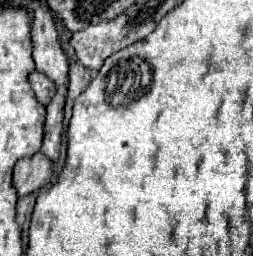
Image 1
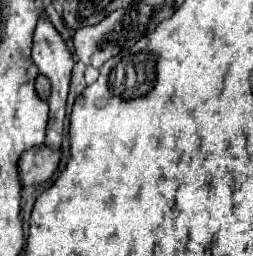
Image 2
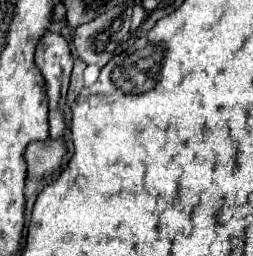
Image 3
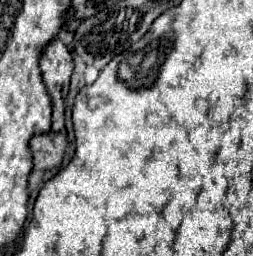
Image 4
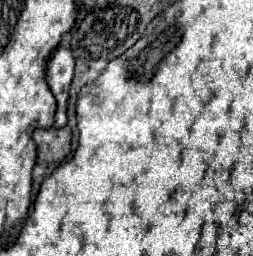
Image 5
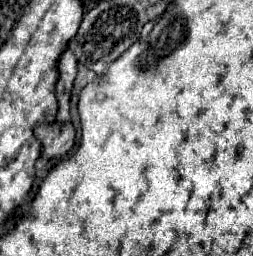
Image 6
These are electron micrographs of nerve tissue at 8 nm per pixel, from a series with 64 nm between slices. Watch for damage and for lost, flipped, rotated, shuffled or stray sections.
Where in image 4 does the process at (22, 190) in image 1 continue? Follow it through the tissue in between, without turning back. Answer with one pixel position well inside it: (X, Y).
(48, 151)

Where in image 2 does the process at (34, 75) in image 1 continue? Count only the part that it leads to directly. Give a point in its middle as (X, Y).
(43, 87)

